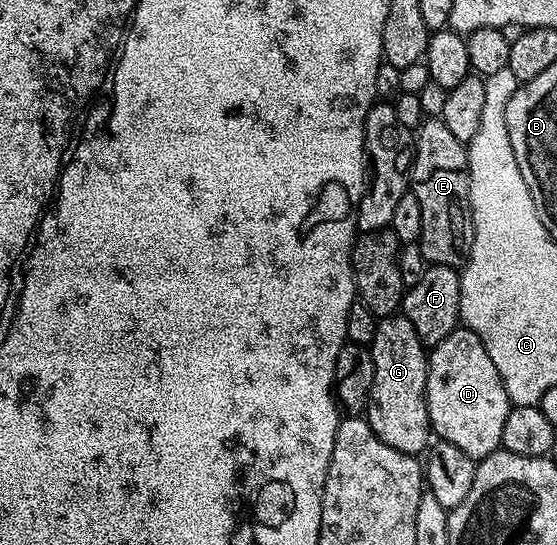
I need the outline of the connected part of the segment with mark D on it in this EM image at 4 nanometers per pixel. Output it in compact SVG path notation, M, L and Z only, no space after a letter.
M459 326L443 342L432 345L428 358L425 401L432 435L459 446L475 462L498 451L511 405L499 370L495 370L479 334Z

